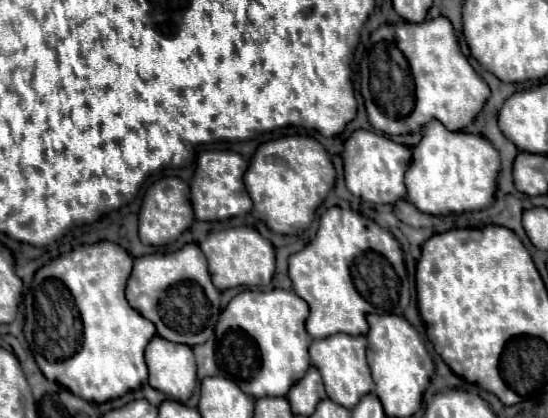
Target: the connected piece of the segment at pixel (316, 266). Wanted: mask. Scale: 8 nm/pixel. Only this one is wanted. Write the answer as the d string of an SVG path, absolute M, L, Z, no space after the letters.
M330 207L320 217L316 239L310 245L306 245L300 253L290 257L290 279L294 293L310 305L306 331L312 339L324 339L334 333L366 335L366 331L369 330L366 315L372 313L372 305L368 301L362 301L350 277L350 265L354 257L362 251L376 251L384 255L398 275L406 275L402 247L392 237L392 233L382 229L372 219L366 219L356 211L340 207Z

